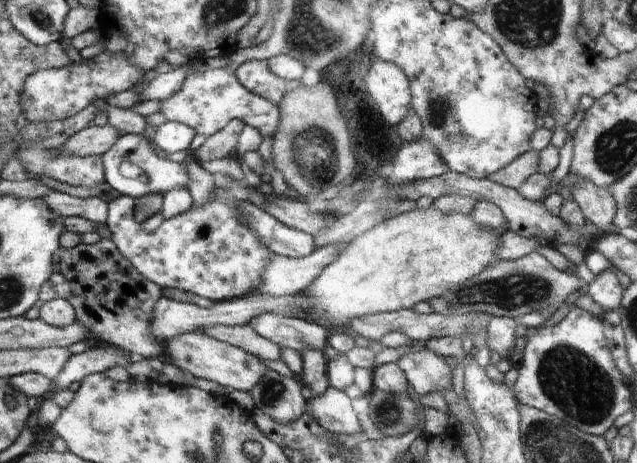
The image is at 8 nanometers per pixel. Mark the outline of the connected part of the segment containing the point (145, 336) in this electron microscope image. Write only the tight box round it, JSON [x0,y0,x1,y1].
[57,238,165,362]

